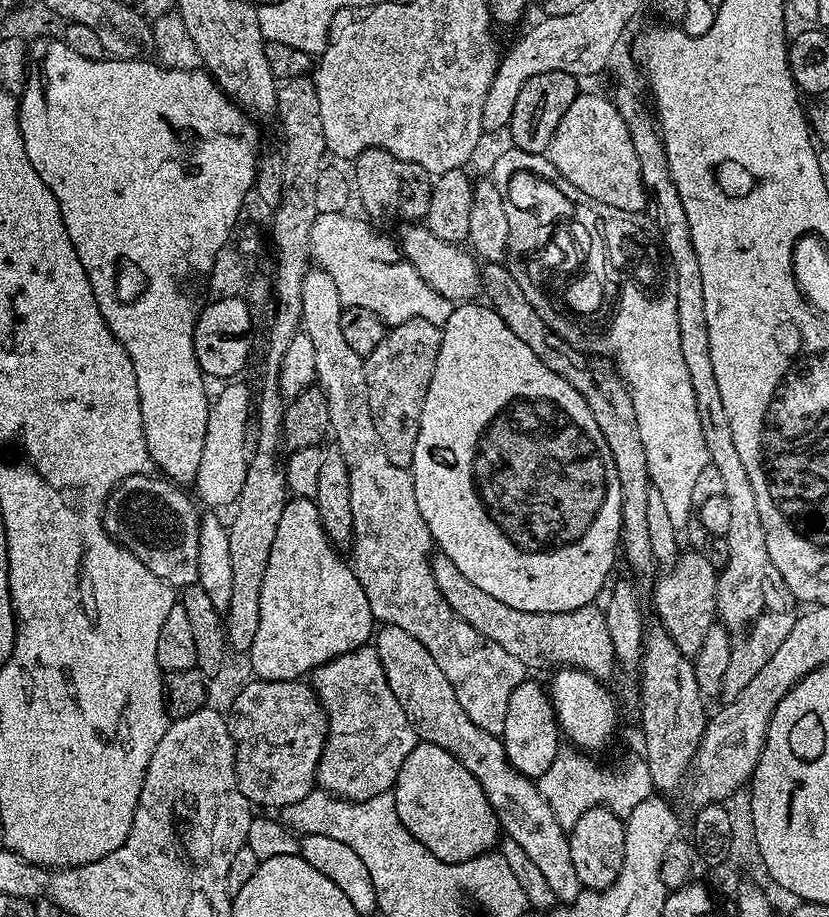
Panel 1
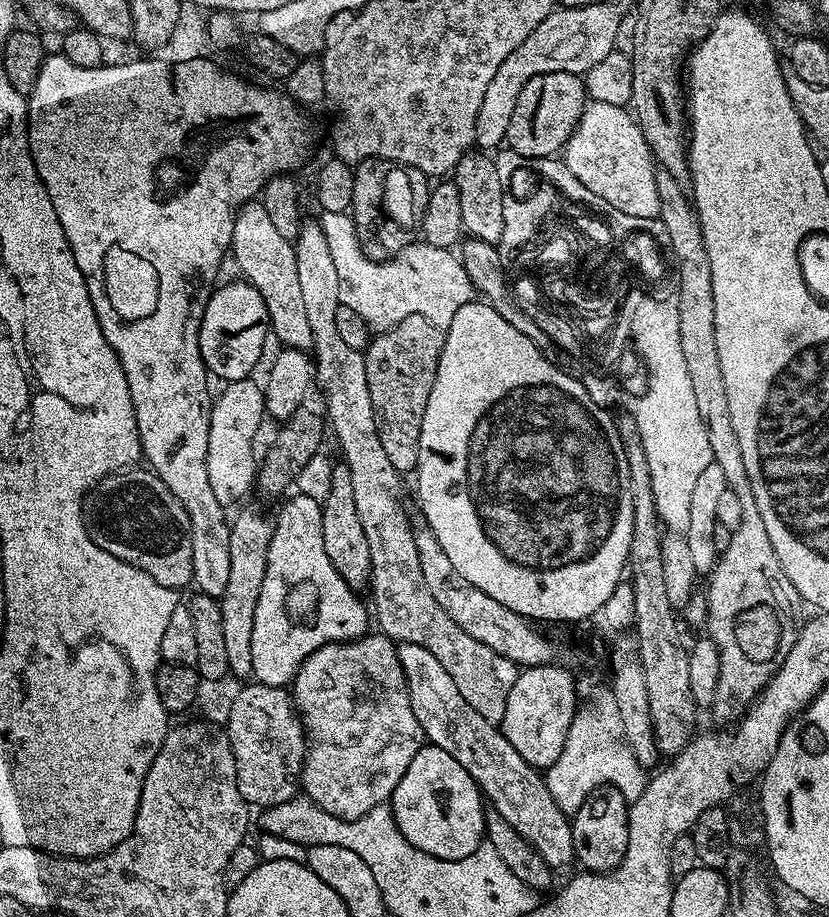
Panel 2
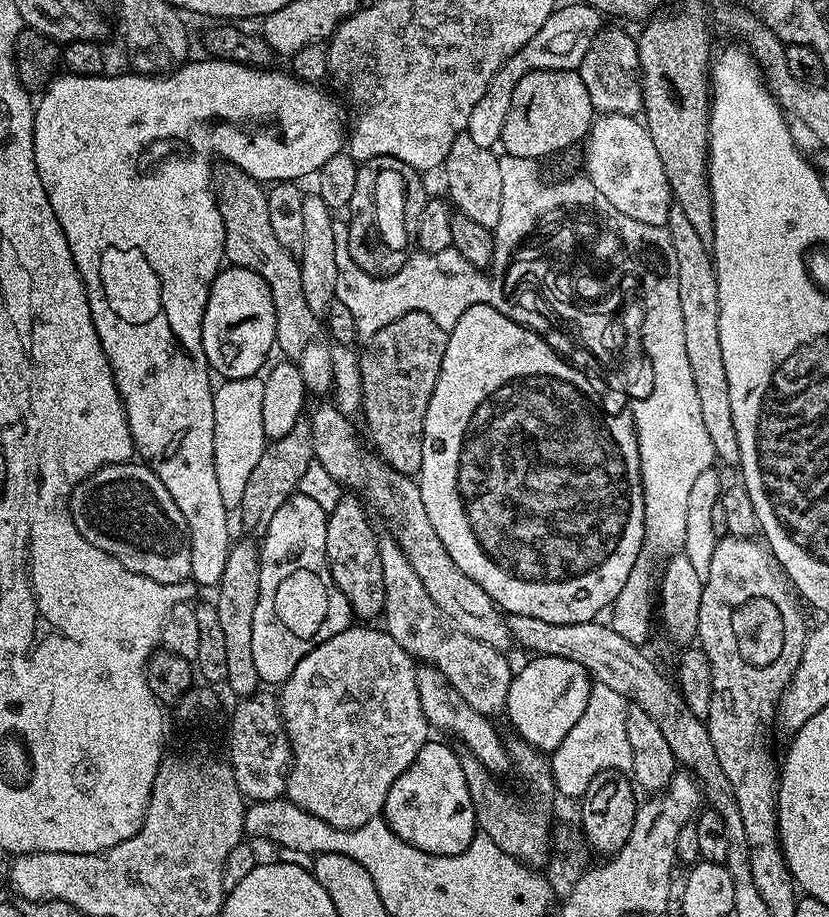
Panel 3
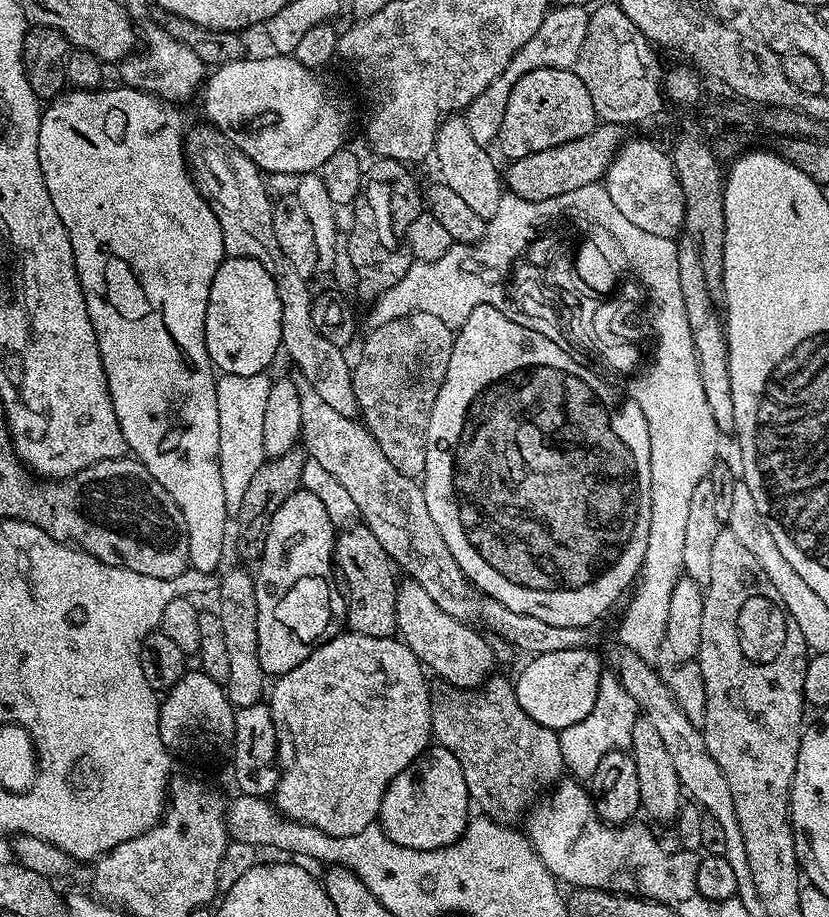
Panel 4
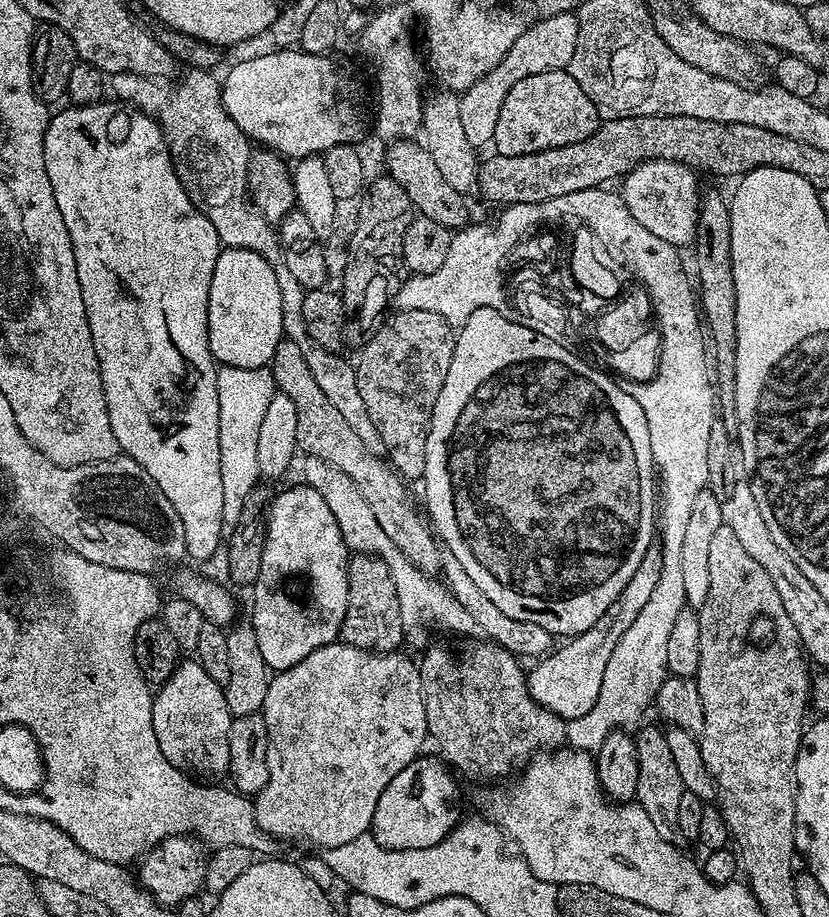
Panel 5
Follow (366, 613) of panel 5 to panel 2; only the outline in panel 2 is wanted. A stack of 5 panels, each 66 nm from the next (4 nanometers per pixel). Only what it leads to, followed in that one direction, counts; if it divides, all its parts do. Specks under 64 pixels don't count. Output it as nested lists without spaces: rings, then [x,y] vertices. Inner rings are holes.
[[[343,462],[333,463],[330,474],[330,494],[322,502],[322,546],[326,546],[326,558],[342,574],[342,578],[354,590],[367,589],[370,581],[370,548],[366,534],[362,531],[362,521],[354,503],[354,486],[350,482],[350,470]]]

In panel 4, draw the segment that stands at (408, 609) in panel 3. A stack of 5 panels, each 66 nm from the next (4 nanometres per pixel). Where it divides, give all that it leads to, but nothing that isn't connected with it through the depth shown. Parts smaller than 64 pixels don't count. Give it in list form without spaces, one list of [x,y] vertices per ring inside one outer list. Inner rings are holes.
[[[405,579],[396,590],[396,632],[425,669],[442,676],[453,689],[479,689],[493,675],[491,646],[465,621],[450,618],[413,580]]]

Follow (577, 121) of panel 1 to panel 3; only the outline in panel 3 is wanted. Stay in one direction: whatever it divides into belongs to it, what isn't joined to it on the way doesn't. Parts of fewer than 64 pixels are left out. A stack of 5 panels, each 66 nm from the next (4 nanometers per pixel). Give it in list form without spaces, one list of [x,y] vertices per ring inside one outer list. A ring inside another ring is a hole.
[[[600,114],[592,121],[592,128],[588,131],[586,137],[586,145],[588,144],[588,169],[586,175],[590,182],[594,182],[595,188],[605,196],[610,202],[610,206],[614,206],[614,210],[618,210],[621,218],[634,218],[634,222],[646,222],[646,226],[665,227],[668,222],[668,210],[673,207],[672,188],[668,185],[666,178],[666,170],[662,170],[662,158],[658,158],[658,150],[654,150],[654,138],[650,138],[647,127],[636,116],[623,116],[622,114]]]

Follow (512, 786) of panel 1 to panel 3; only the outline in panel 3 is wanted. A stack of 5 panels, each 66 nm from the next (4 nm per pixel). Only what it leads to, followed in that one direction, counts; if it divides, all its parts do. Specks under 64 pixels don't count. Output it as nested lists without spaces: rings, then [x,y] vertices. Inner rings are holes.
[[[427,662],[421,663],[416,670],[416,681],[418,698],[422,698],[422,714],[435,731],[437,728],[440,732],[449,732],[454,739],[461,740],[468,747],[470,755],[490,773],[501,774],[500,772],[510,768],[510,748],[507,743],[504,745],[496,733],[496,728],[492,725],[495,723],[478,710],[474,710],[474,706],[470,706],[466,698],[462,698],[462,694],[458,694],[458,690],[454,690],[454,686],[446,682],[446,678],[437,668]]]

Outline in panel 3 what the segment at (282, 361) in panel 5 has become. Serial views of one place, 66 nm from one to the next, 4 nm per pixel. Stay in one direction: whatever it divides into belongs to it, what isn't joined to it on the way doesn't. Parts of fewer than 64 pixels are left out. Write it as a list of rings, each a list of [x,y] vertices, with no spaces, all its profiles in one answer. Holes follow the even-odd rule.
[[[327,403],[318,405],[310,417],[315,463],[320,464],[322,470],[326,470],[326,474],[330,474],[330,478],[334,478],[341,486],[348,487],[349,484],[352,487],[349,489],[359,493],[363,503],[384,519],[388,527],[385,528],[387,535],[406,554],[410,566],[414,566],[414,574],[418,574],[422,586],[426,586],[426,594],[430,594],[434,606],[438,606],[452,627],[470,638],[478,638],[478,642],[486,642],[486,646],[491,648],[508,650],[508,647],[513,647],[508,616],[492,601],[490,594],[486,594],[478,582],[466,578],[466,574],[462,574],[462,570],[458,570],[458,566],[446,554],[446,546],[442,546],[442,538],[438,538],[426,514],[419,483],[413,477],[394,470],[367,447],[364,449],[356,437],[353,421],[343,416],[335,403]]]

